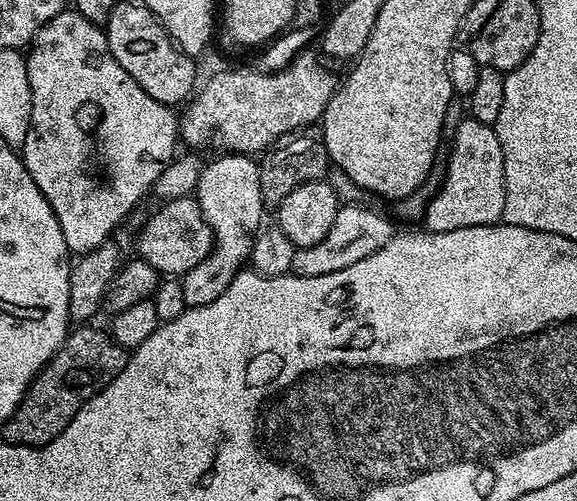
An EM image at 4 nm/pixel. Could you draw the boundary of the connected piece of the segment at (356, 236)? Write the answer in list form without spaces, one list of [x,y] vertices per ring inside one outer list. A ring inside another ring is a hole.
[[[355,204],[341,205],[340,210],[334,216],[334,224],[330,232],[318,240],[313,246],[299,247],[294,256],[294,264],[291,273],[298,276],[322,276],[330,272],[338,272],[338,268],[350,268],[350,264],[358,264],[358,260],[366,260],[366,256],[374,256],[378,248],[386,248],[394,237],[393,219],[387,213],[372,210],[368,206]]]

